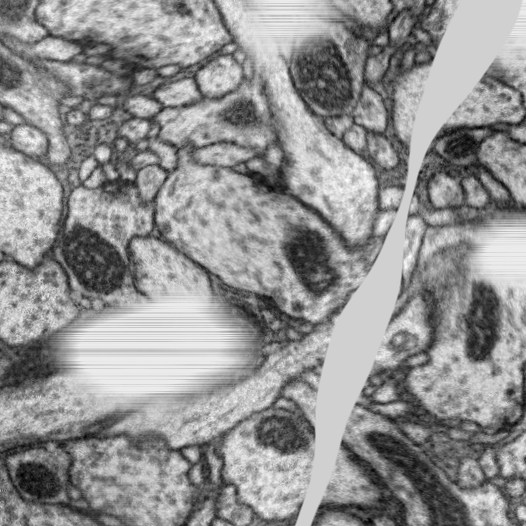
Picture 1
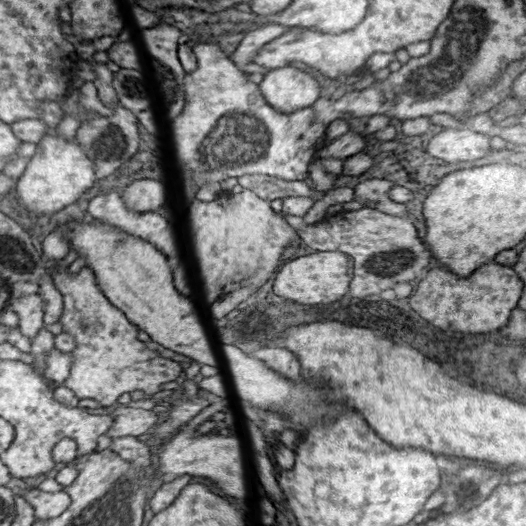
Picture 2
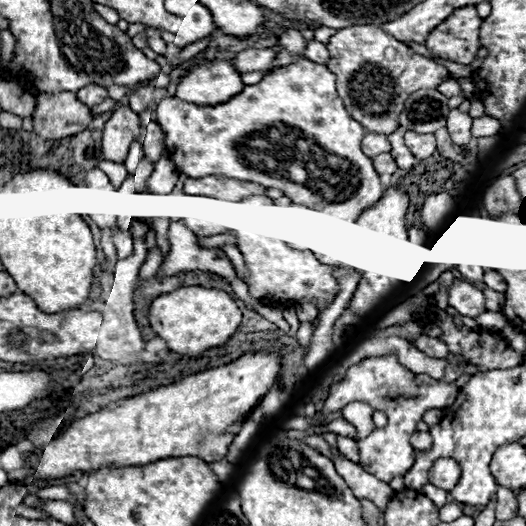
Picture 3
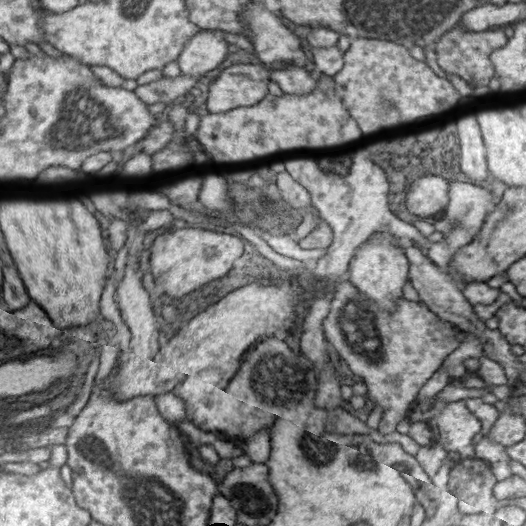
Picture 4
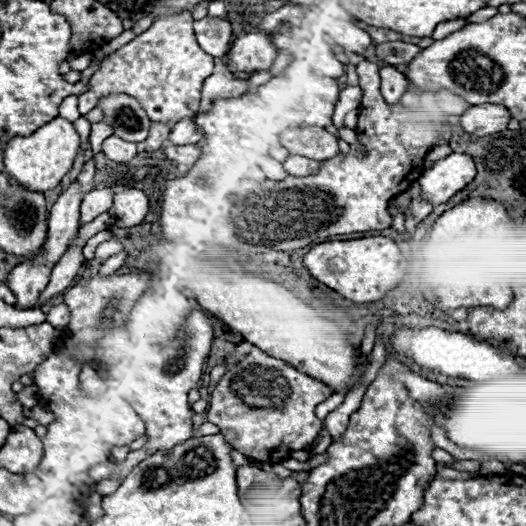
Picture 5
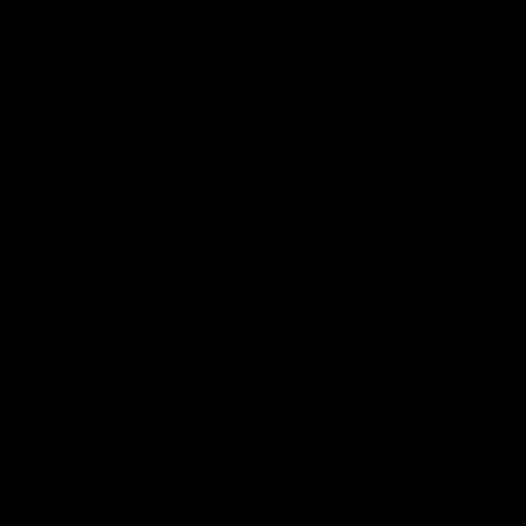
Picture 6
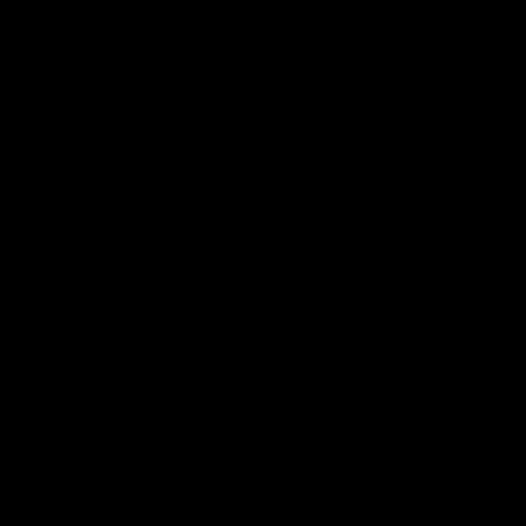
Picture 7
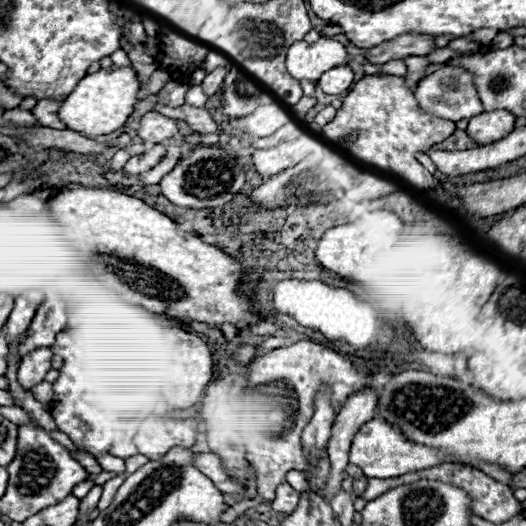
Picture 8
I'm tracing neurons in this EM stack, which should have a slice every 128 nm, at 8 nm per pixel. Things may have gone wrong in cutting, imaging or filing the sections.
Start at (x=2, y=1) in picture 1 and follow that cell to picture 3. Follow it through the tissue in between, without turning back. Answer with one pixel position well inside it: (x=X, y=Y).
(x=61, y=39)

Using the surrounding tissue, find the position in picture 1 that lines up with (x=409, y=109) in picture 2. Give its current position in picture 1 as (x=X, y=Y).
(x=75, y=99)

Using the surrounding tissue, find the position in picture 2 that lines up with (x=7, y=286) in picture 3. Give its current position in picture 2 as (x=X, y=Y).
(x=504, y=259)

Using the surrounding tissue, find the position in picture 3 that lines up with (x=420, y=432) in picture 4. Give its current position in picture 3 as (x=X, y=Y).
(x=361, y=457)

